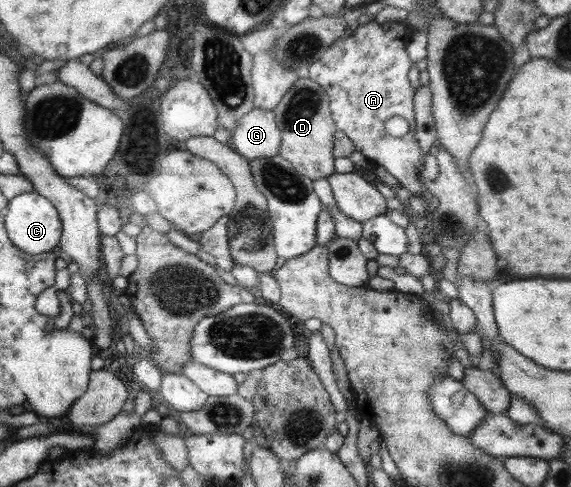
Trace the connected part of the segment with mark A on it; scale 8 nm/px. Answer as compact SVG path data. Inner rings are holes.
M370 21L360 24L356 31L344 40L338 40L332 44L318 61L308 66L308 78L320 84L329 95L330 111L336 126L336 130L342 131L352 141L356 152L360 152L371 165L388 171L398 181L398 184L405 187L410 194L420 197L428 197L425 186L427 182L419 177L419 172L424 169L422 165L422 151L414 139L415 111L414 94L408 71L414 65L408 57L407 45L413 37L413 28L408 27L400 21L386 21L379 24ZM394 116L404 117L410 123L410 131L404 137L392 137L386 133L386 120Z

